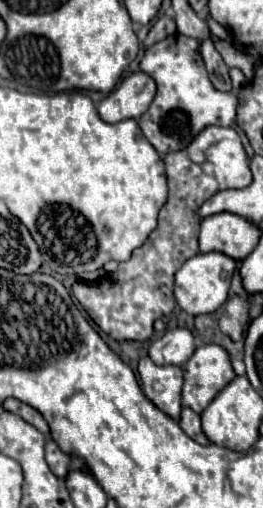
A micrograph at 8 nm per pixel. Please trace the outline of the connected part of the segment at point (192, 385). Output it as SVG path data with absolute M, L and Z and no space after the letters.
M200 345L184 363L182 405L202 413L218 391L228 385L236 373L232 371L230 357L220 345Z

